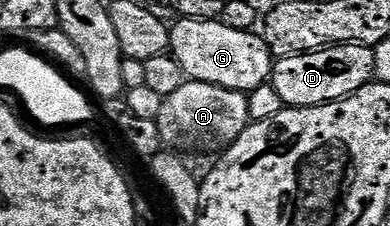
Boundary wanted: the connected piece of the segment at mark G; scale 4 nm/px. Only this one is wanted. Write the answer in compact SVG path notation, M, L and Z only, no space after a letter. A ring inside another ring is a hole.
M181 18L177 23L172 23L169 31L169 50L173 59L183 68L186 79L203 84L215 84L219 88L228 90L239 90L248 92L266 85L270 81L273 73L273 63L275 61L269 52L268 46L260 37L256 38L256 33L248 30L236 30L227 28L219 20L202 20L199 18Z

